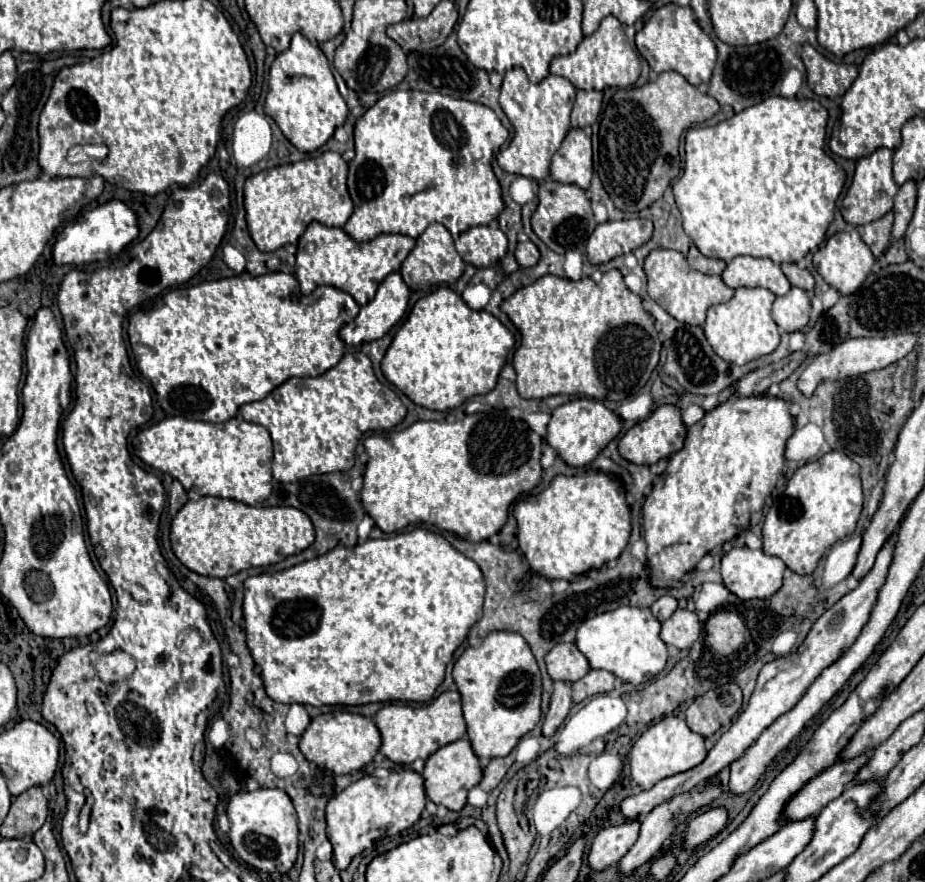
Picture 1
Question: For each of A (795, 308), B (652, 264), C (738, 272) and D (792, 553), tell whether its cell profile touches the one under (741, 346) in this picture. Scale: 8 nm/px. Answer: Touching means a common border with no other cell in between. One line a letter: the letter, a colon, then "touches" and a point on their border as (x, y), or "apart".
A: touches (773, 318)
B: touches (717, 304)
C: touches (756, 287)
D: apart

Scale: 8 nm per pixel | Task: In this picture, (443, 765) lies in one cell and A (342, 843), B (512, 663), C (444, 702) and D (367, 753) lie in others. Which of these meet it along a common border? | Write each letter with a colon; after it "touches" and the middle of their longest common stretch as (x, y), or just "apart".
A: touches (424, 787)
B: touches (472, 749)
C: touches (444, 745)
D: apart

